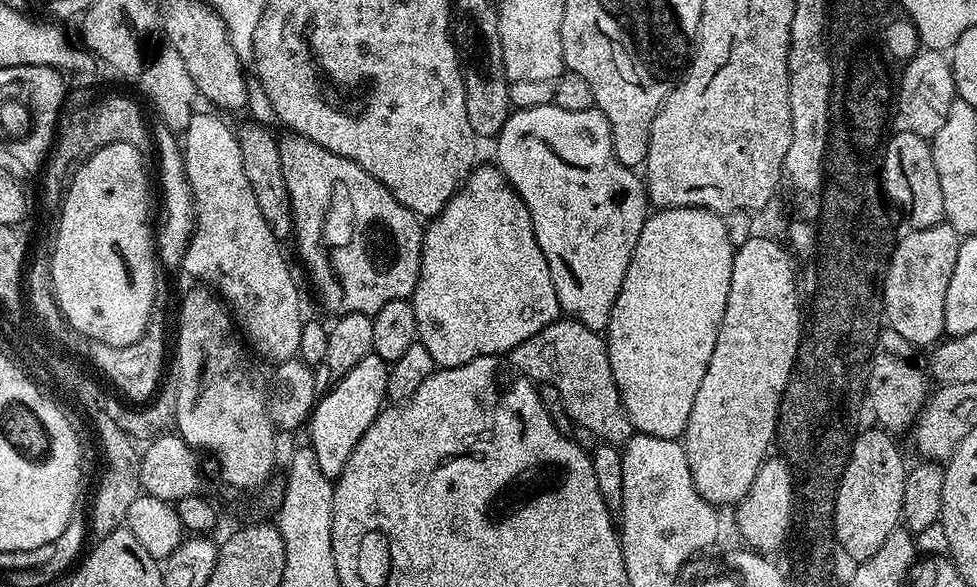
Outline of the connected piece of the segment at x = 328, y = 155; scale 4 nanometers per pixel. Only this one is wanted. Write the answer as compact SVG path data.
M288 134L285 137L285 140L281 139L278 145L280 147L282 178L288 191L288 201L292 207L294 241L296 240L296 248L300 251L301 262L308 267L308 272L312 275L317 290L320 291L321 302L332 311L332 314L357 312L373 317L378 310L382 310L382 306L386 306L386 302L408 300L420 277L420 244L424 241L421 217L414 215L410 210L406 210L406 206L399 204L394 198L394 194L390 194L390 190L386 190L386 186L382 186L373 176L366 174L366 170L362 170L362 166L358 166L350 158L342 158L338 154L310 142L305 136Z

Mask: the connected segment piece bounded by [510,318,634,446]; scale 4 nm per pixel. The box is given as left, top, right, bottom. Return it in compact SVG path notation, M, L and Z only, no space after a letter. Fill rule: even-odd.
M561 318L538 330L534 338L526 338L526 342L514 346L510 359L523 379L540 386L549 384L560 395L560 404L565 414L578 427L593 432L597 441L623 446L633 436L632 423L612 380L606 340L601 333L571 318Z

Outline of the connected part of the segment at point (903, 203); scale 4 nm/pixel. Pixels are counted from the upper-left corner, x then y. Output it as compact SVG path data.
M909 131L904 134L894 132L887 137L882 148L882 191L891 203L893 200L904 211L909 229L929 228L945 223L942 190L938 174L934 171L932 145L925 137Z

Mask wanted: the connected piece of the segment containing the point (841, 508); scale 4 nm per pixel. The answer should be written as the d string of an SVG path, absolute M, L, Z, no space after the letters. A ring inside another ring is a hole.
M877 430L869 433L857 445L855 456L852 458L851 467L847 467L840 473L840 485L836 491L836 505L832 511L832 528L834 540L840 543L840 548L852 559L859 562L870 558L878 551L878 546L886 542L886 534L890 534L901 523L904 511L902 510L902 498L906 490L906 463L900 457L896 449L893 437L887 431Z

